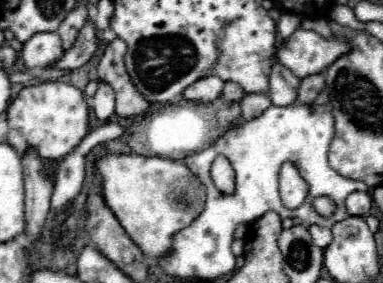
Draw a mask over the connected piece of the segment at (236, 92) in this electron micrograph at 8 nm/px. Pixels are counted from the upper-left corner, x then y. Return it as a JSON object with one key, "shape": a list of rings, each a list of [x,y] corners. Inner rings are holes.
{"shape":[[[226,82],[224,92],[222,92],[222,98],[224,98],[224,100],[240,102],[240,100],[242,100],[242,96],[244,96],[244,90],[242,90],[238,84],[234,84],[234,82]]]}

